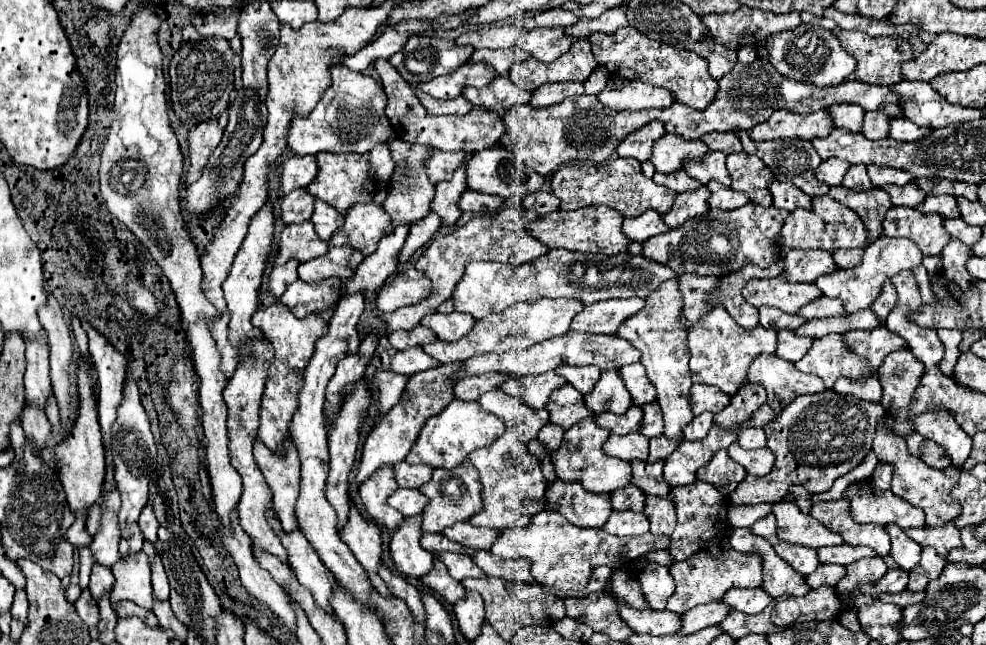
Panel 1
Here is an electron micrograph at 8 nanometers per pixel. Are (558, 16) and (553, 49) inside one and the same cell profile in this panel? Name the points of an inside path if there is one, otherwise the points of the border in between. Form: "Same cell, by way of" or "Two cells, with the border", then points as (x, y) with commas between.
Two cells, with the border (520, 28), (528, 30), (533, 30), (537, 27), (551, 28), (561, 26), (566, 28)

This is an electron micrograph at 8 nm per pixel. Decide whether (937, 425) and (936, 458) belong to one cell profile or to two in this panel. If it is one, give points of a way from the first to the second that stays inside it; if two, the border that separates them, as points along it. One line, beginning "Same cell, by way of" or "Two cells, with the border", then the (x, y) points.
Two cells, with the border (924, 439), (936, 441), (939, 445), (941, 445), (942, 448), (945, 448), (946, 452), (951, 456), (953, 465)

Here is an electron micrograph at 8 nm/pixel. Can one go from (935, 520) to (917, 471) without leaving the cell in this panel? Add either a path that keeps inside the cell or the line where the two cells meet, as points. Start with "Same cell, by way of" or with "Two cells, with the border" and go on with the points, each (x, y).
Same cell, by way of (932, 518), (936, 502), (921, 488)

